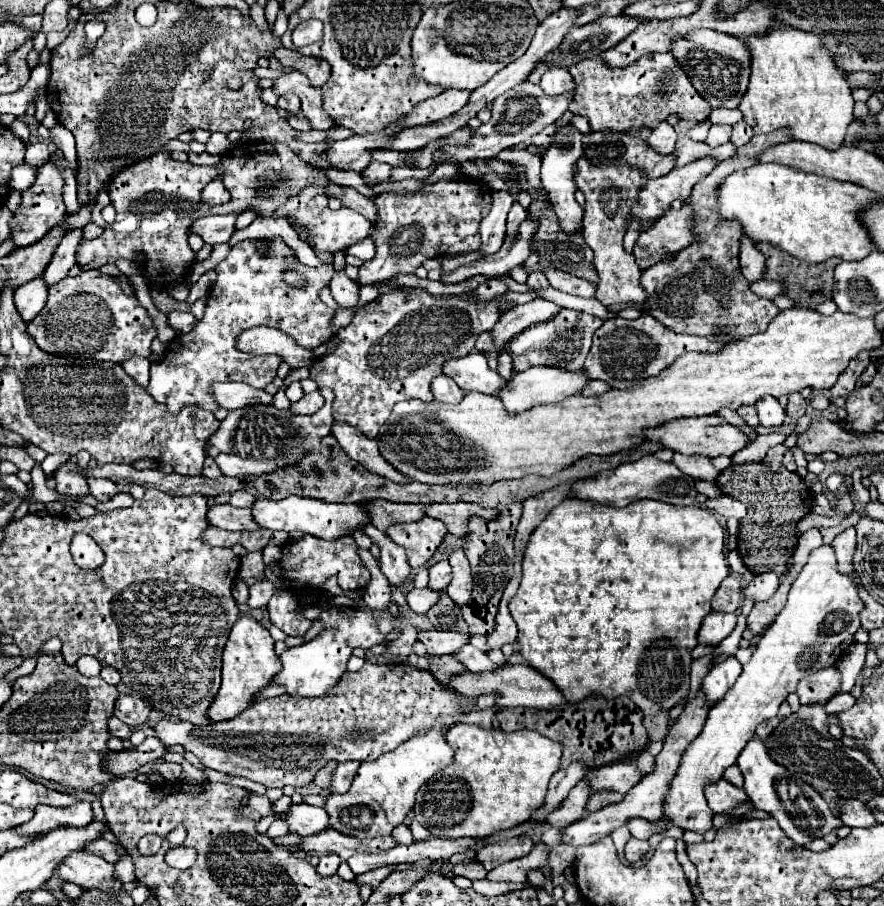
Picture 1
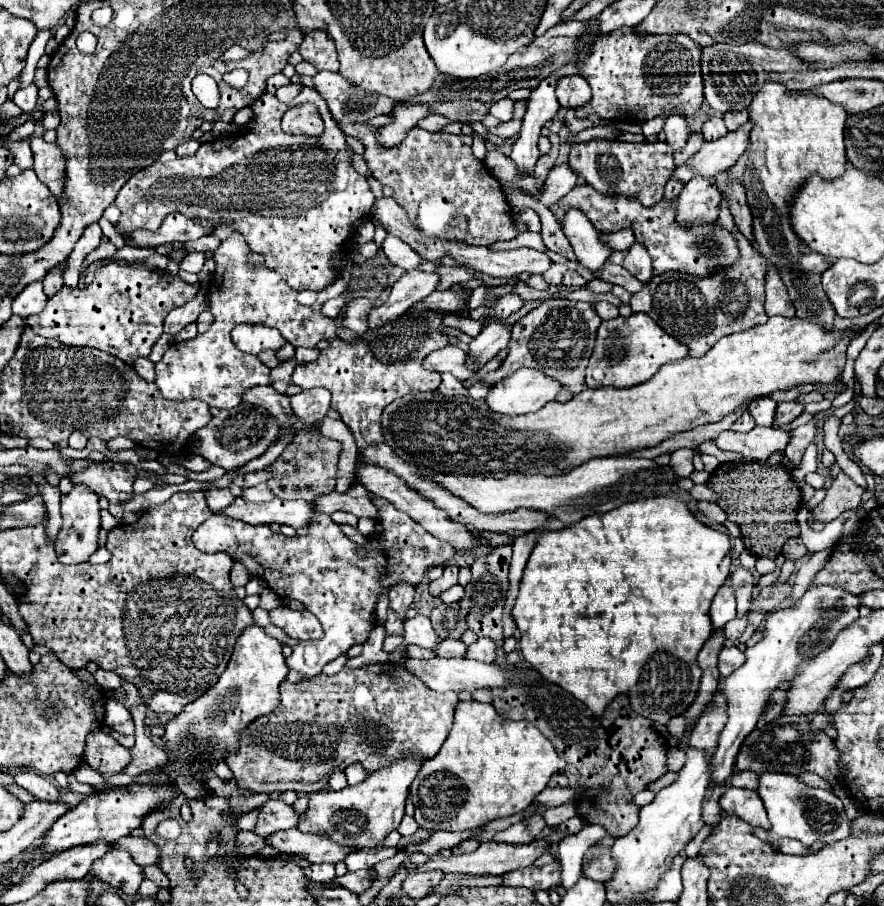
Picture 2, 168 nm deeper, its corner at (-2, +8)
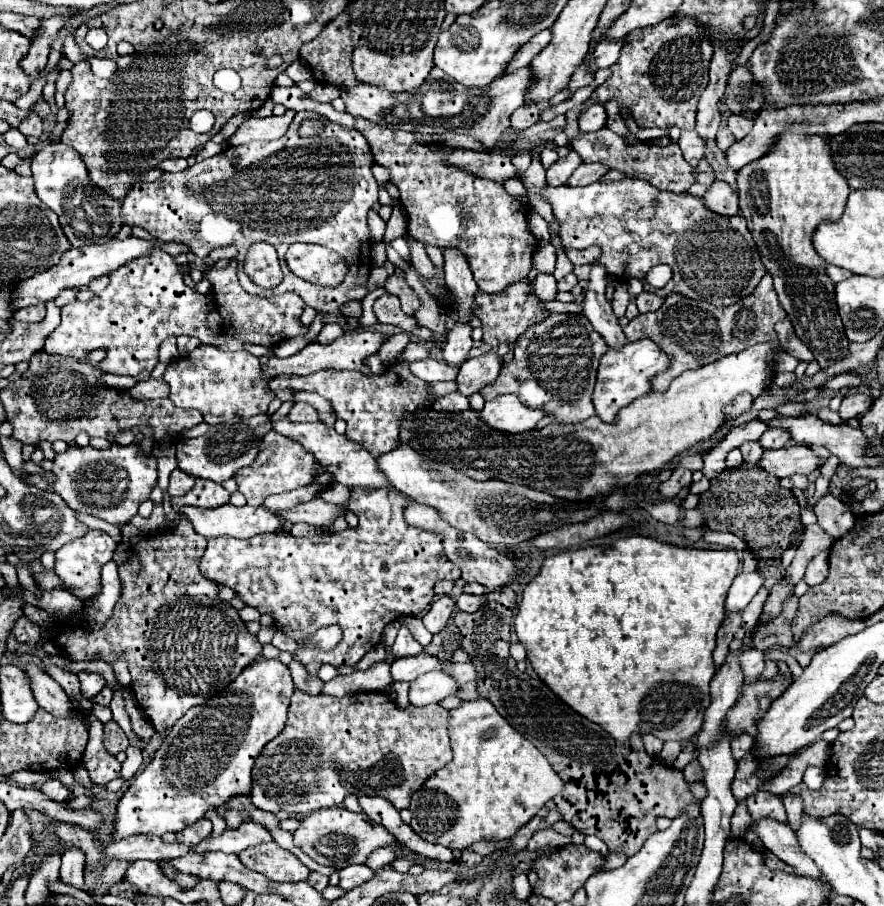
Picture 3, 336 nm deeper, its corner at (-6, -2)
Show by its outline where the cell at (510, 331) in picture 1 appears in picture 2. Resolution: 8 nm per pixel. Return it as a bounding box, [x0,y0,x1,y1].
[468,318,510,372]

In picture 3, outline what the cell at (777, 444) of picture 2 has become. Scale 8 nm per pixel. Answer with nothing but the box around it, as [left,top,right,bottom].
[760,444,822,478]

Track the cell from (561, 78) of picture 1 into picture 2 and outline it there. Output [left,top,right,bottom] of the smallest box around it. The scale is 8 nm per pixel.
[556,76,592,110]

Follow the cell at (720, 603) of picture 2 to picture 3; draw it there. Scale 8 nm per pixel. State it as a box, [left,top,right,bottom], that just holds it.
[726,572,764,612]

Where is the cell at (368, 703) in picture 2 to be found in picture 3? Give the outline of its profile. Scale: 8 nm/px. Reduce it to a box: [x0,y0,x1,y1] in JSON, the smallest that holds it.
[252,690,452,818]

